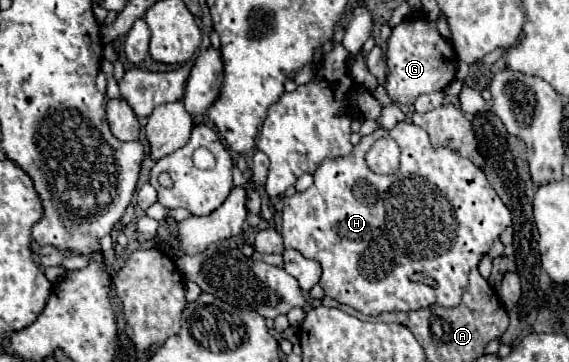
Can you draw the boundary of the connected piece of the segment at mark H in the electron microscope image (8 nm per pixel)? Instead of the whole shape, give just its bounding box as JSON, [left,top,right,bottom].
[282,122,512,316]

